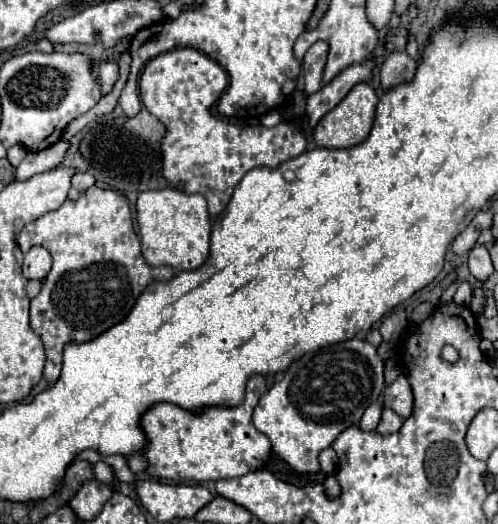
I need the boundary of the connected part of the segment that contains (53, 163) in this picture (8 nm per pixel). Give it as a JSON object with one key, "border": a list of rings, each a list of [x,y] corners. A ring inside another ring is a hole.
{"border":[[[60,138],[50,148],[44,148],[38,152],[28,152],[28,156],[16,168],[16,180],[28,180],[34,174],[42,174],[42,172],[48,172],[48,170],[60,166],[62,160],[66,158],[68,148],[70,148],[70,142]]]}

